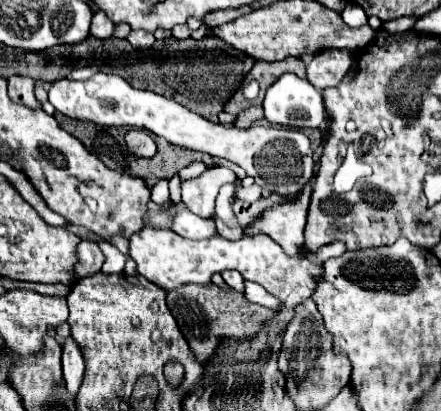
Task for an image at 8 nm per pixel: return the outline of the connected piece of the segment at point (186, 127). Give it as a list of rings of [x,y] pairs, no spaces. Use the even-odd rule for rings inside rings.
[[[100,72],[88,80],[62,78],[52,82],[48,96],[52,106],[68,118],[88,120],[98,126],[132,126],[138,130],[154,132],[156,136],[168,140],[170,144],[190,150],[200,150],[210,156],[222,156],[244,168],[246,174],[252,176],[256,184],[262,186],[264,192],[276,192],[284,198],[300,192],[314,172],[310,140],[296,128],[270,128],[270,126],[252,126],[246,130],[224,128],[184,108],[176,100],[170,100],[150,90],[138,90],[130,82],[114,74]]]

